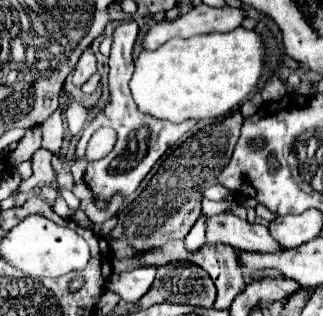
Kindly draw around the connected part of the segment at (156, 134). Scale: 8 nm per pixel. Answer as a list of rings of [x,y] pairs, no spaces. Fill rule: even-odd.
[[[124,21],[116,27],[114,31],[114,43],[112,43],[112,53],[110,53],[110,75],[108,75],[108,89],[110,89],[110,101],[96,113],[96,117],[86,125],[78,145],[76,145],[76,157],[84,157],[86,155],[86,145],[88,139],[92,137],[92,133],[106,125],[116,129],[118,133],[118,141],[114,145],[114,149],[106,155],[106,157],[90,161],[86,167],[84,181],[90,189],[96,194],[99,204],[108,203],[115,193],[124,193],[130,195],[136,191],[136,187],[140,185],[140,181],[150,173],[150,169],[154,167],[154,163],[166,153],[166,149],[170,145],[174,145],[188,129],[196,127],[196,119],[184,121],[184,123],[168,123],[162,119],[152,119],[152,115],[144,115],[140,113],[140,109],[136,107],[132,93],[130,93],[130,77],[134,71],[134,43],[138,37],[138,23],[136,21]]]

